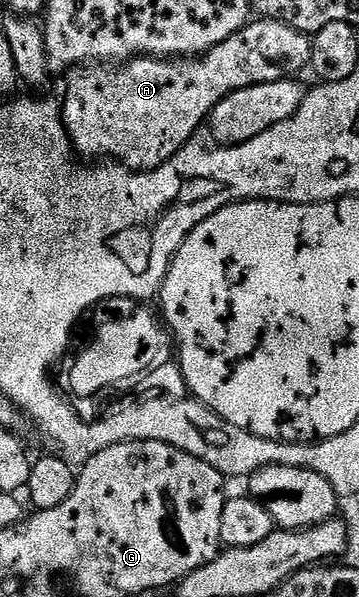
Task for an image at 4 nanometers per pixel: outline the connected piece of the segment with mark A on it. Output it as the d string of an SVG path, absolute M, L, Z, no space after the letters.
M253 19L248 25L244 25L238 33L231 35L231 39L223 39L210 53L204 54L200 59L195 57L134 57L124 63L89 63L84 67L77 67L68 74L69 86L65 89L65 101L63 100L63 116L65 129L69 133L69 139L73 143L74 150L85 159L112 159L114 162L129 166L134 171L148 171L157 169L163 163L167 163L181 150L184 145L194 140L193 132L206 124L207 118L214 107L227 95L239 91L243 87L251 87L259 83L275 83L298 76L300 69L308 70L313 59L313 43L308 33L300 33L295 27L291 27L282 21L270 21L268 19Z

